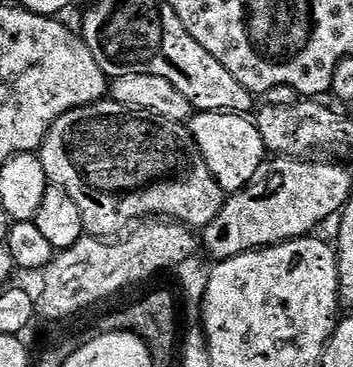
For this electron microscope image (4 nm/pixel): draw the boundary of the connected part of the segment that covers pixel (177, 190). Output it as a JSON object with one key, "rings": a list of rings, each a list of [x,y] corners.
{"rings":[[[111,98],[58,117],[40,144],[38,155],[49,185],[60,187],[74,200],[81,211],[85,233],[97,238],[115,237],[116,220],[140,222],[145,218],[167,218],[187,224],[193,230],[202,230],[214,222],[226,199],[194,142],[191,127],[179,120],[129,110]]]}

